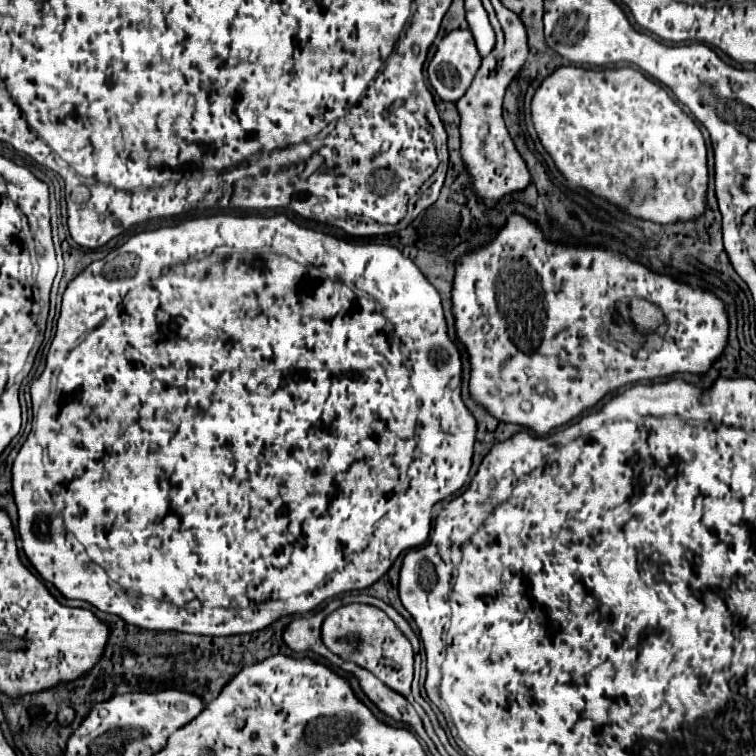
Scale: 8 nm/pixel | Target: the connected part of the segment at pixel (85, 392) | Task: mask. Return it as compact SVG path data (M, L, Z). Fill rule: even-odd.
M219 213L211 217L197 217L197 219L181 221L177 225L160 226L159 229L153 229L153 231L141 231L133 235L125 245L111 251L101 261L91 263L67 285L63 293L61 317L57 321L57 335L51 343L45 371L41 373L37 381L31 383L33 429L13 463L13 499L19 511L17 531L19 531L23 551L29 563L41 575L41 579L53 583L65 599L87 601L89 605L93 605L95 609L103 613L117 615L125 623L141 627L141 629L149 629L149 631L177 631L177 633L193 633L193 635L205 635L205 637L229 637L229 635L245 635L245 633L261 631L285 615L313 611L317 605L321 605L327 599L333 599L349 591L371 587L391 569L391 565L401 555L401 551L421 547L429 539L433 507L441 501L451 499L467 483L469 469L473 463L477 421L473 413L467 409L467 405L463 403L461 379L463 379L461 351L457 347L457 341L451 341L449 337L447 321L443 315L441 297L437 289L425 279L419 267L393 245L379 245L379 243L353 245L333 235L299 227L297 223L293 223L281 213L271 215L271 217L265 217L265 215L239 217L239 215ZM387 321L393 323L393 329L385 327ZM71 535L83 545L85 549L83 555L73 555Z

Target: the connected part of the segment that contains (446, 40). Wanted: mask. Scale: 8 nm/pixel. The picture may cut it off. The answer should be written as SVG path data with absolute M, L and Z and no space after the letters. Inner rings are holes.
M453 29L437 45L437 51L427 67L427 79L443 101L455 101L471 85L475 71L479 71L479 63L481 63L481 57L479 57L479 51L475 47L471 31L469 29Z

